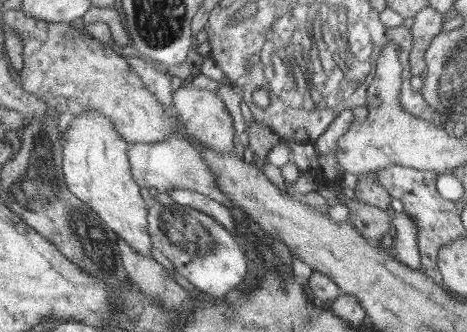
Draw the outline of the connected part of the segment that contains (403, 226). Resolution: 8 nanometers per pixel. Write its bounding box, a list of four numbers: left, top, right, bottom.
[369,212,421,269]

